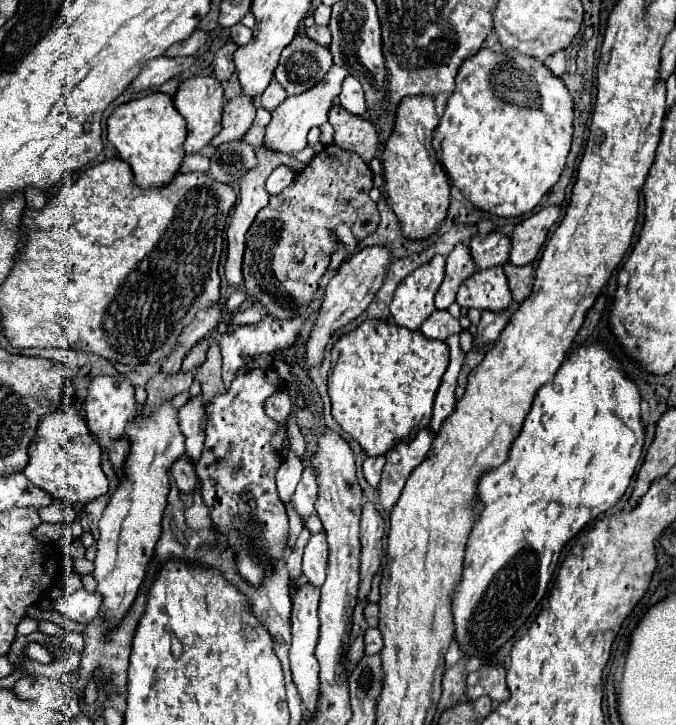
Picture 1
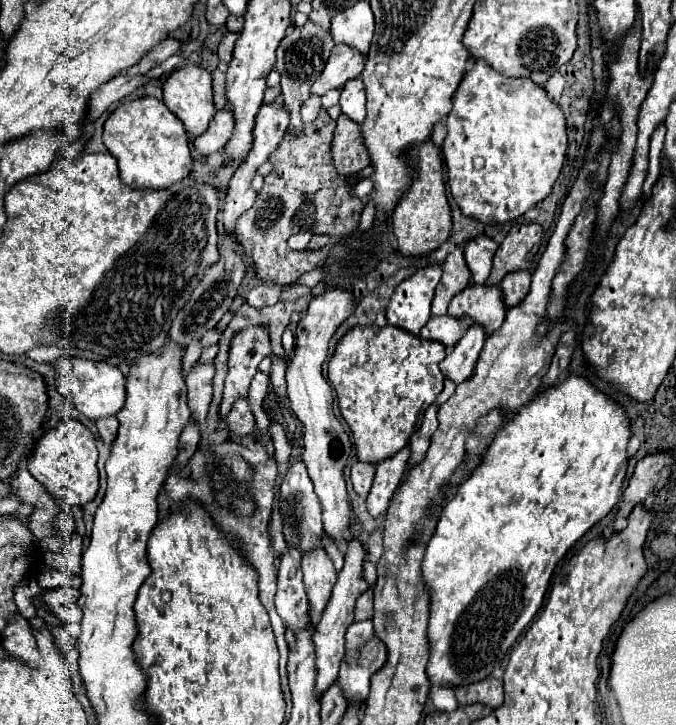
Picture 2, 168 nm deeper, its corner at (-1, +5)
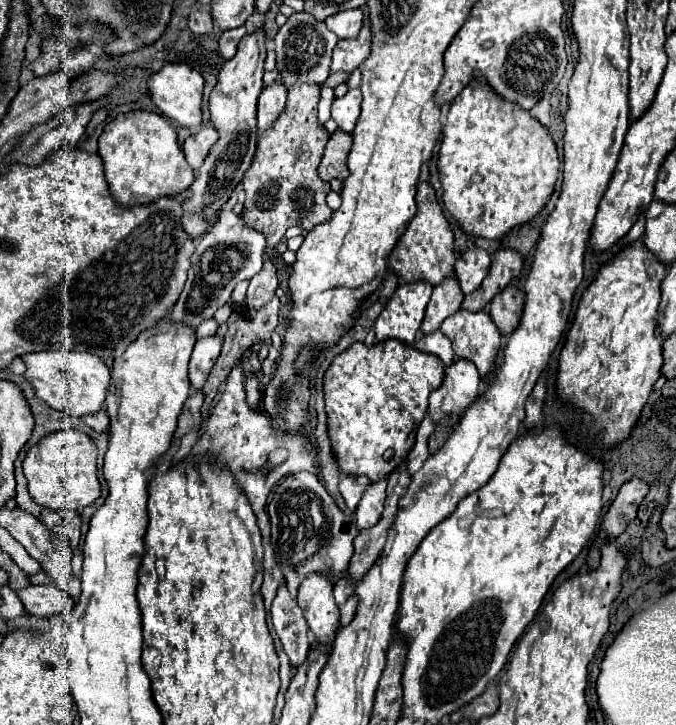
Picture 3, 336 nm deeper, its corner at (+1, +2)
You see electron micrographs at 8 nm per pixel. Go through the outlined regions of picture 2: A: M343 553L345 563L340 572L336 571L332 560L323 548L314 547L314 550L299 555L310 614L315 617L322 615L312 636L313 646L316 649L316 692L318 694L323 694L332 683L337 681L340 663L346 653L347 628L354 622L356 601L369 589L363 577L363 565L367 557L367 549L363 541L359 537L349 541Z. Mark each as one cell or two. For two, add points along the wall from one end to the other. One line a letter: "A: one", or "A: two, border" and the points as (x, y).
A: two, border (338, 572), (331, 593), (322, 614)

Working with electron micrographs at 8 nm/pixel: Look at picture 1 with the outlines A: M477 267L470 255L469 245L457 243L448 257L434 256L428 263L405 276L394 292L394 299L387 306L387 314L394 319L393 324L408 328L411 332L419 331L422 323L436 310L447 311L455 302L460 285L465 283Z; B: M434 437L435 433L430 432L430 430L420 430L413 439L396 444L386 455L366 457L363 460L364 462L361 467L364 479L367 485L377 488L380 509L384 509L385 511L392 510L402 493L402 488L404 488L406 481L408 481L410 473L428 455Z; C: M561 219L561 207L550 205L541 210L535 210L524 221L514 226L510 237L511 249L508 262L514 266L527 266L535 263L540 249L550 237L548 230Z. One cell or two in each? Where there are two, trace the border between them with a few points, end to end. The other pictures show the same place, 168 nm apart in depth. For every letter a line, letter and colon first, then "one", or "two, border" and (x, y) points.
A: two, border (445, 258), (444, 276), (434, 296), (434, 306), (436, 309)
B: two, border (385, 455), (382, 471), (377, 487)
C: one

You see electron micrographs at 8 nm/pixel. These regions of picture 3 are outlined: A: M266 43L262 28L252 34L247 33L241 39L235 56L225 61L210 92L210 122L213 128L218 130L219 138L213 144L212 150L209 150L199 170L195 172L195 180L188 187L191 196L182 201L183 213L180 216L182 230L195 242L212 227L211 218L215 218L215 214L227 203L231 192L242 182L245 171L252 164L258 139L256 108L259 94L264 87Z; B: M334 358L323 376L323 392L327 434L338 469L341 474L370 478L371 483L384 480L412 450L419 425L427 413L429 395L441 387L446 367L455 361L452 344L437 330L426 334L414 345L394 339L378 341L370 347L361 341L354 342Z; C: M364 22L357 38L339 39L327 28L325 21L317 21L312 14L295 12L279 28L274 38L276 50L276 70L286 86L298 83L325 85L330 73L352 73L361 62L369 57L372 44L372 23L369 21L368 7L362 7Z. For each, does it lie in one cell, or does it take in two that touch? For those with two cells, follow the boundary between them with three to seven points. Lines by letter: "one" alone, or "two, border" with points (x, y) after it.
A: one
B: two, border (413, 346), (420, 351), (432, 353), (446, 366)
C: two, border (339, 39), (331, 52), (330, 72)

